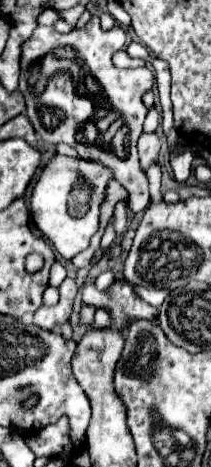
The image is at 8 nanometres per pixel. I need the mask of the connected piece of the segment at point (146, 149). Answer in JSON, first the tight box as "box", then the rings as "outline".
{"box":[137,134,161,172],"outline":[[[141,134],[137,148],[139,148],[139,162],[141,162],[141,170],[143,172],[149,166],[157,164],[157,160],[159,160],[159,148],[161,148],[157,134]]]}

